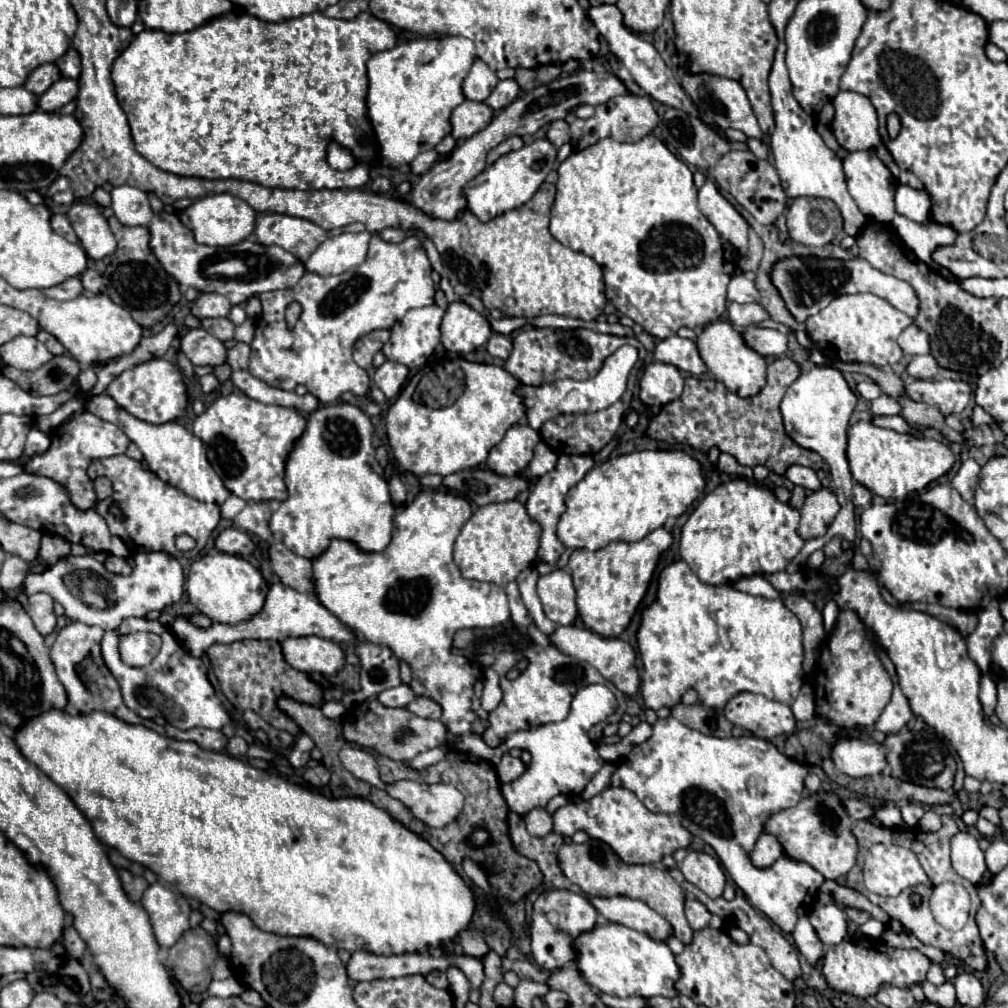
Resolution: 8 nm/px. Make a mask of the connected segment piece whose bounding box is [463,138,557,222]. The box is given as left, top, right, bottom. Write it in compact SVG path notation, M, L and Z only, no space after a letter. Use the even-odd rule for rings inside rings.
M547 138L535 140L515 152L509 152L509 154L501 156L497 162L493 162L491 166L487 166L477 178L473 178L463 188L467 194L467 208L481 222L487 222L507 210L519 208L523 202L527 202L537 192L537 188L541 186L545 176L555 166L557 166L557 148Z

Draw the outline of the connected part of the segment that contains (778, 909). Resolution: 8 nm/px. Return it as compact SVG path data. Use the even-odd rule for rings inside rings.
M673 716L657 720L653 724L653 734L647 742L635 746L627 760L617 766L617 778L621 780L621 786L635 792L635 796L645 804L651 812L671 814L677 816L681 826L691 832L691 836L701 838L705 844L709 844L719 860L723 862L725 870L737 884L737 888L745 894L745 898L759 908L767 918L771 918L785 934L791 934L795 930L795 924L799 920L799 912L803 912L803 906L811 906L819 886L823 884L823 876L811 868L805 862L793 860L789 856L781 856L775 864L767 868L759 868L751 862L751 852L755 848L755 842L759 834L763 832L765 820L785 808L795 806L801 800L803 794L803 778L807 776L809 768L783 756L771 742L755 736L743 736L743 738L715 738L705 736L697 730L691 730L683 726Z

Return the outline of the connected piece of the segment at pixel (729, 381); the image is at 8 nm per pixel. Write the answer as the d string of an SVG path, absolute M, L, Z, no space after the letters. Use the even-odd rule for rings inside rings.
M719 320L719 322L707 324L699 332L695 344L697 344L699 356L703 358L709 372L715 376L715 380L723 382L731 392L747 398L747 396L757 394L765 386L765 370L767 370L765 358L759 356L755 350L751 350L745 344L743 334L739 330L735 330L735 326L731 322Z

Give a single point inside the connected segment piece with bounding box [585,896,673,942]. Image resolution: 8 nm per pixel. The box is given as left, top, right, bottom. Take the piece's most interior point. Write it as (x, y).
(635, 914)

